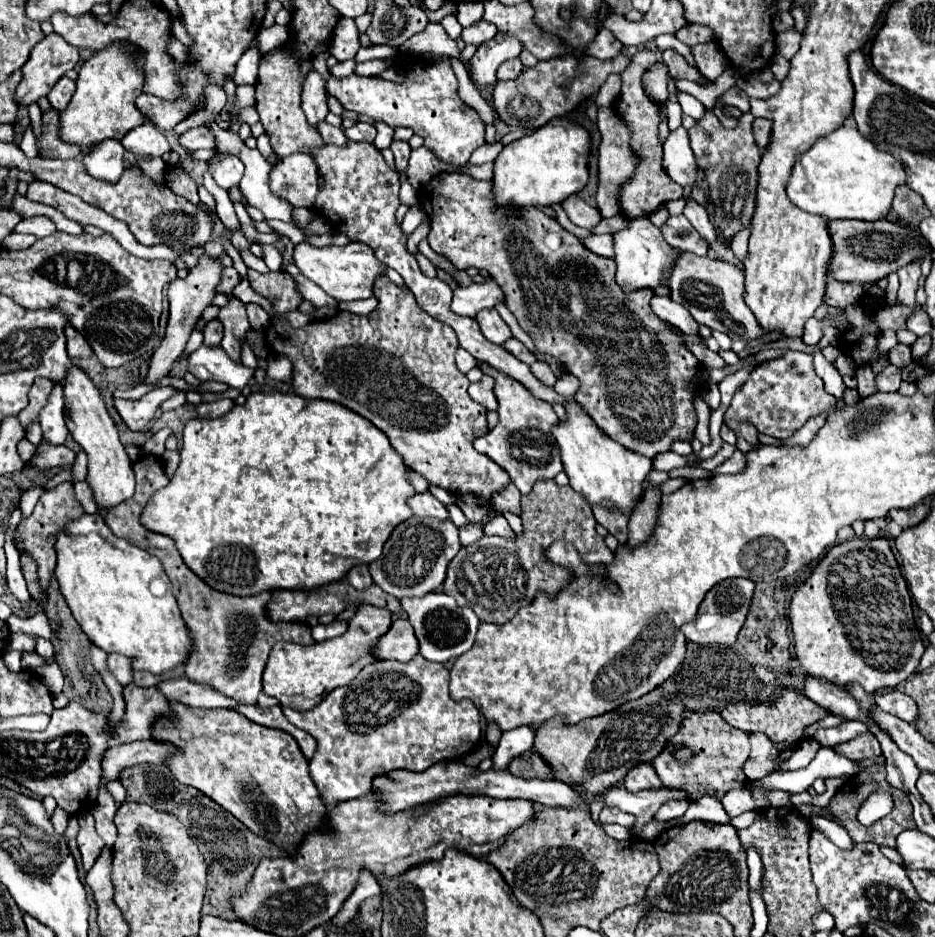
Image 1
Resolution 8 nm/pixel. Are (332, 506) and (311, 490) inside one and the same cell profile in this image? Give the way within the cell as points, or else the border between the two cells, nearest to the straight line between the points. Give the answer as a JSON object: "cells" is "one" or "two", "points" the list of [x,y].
{"cells":"one","points":[[320,499]]}

